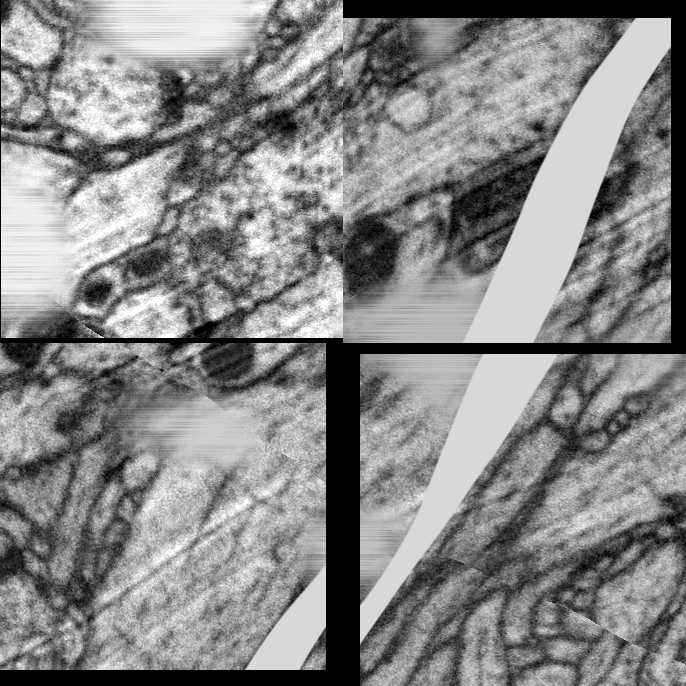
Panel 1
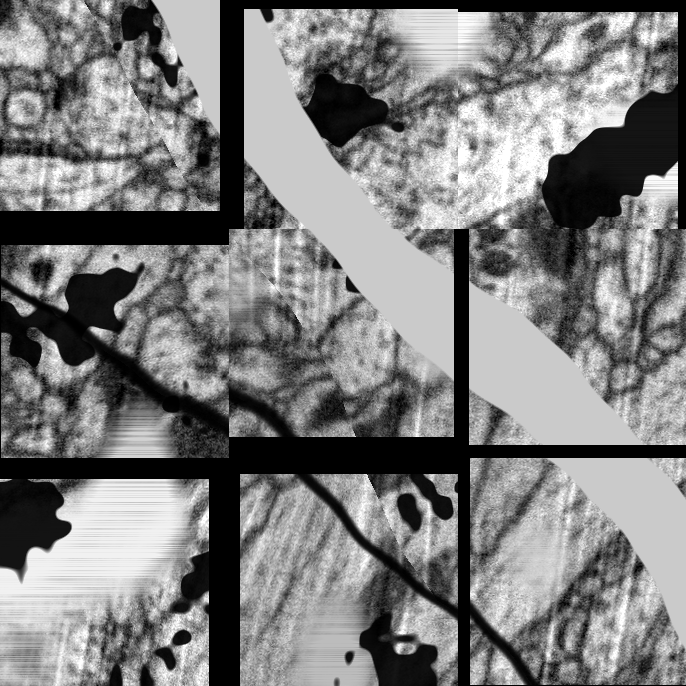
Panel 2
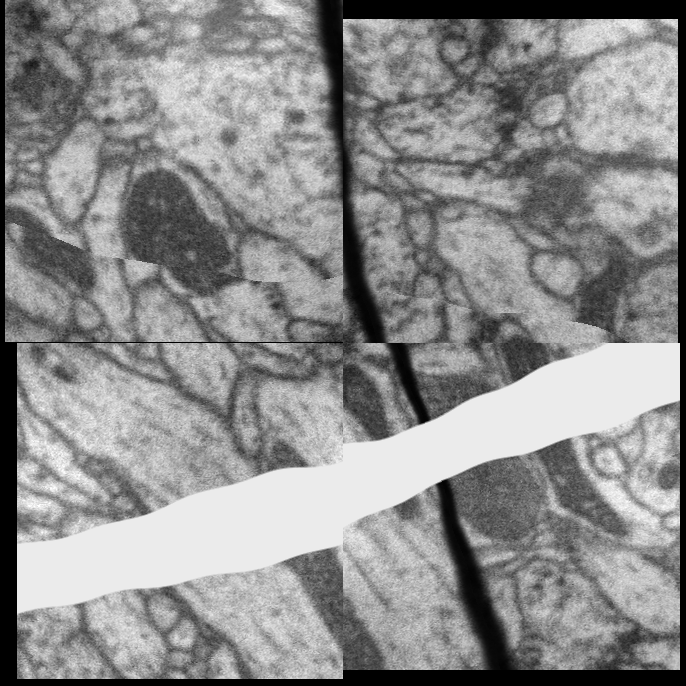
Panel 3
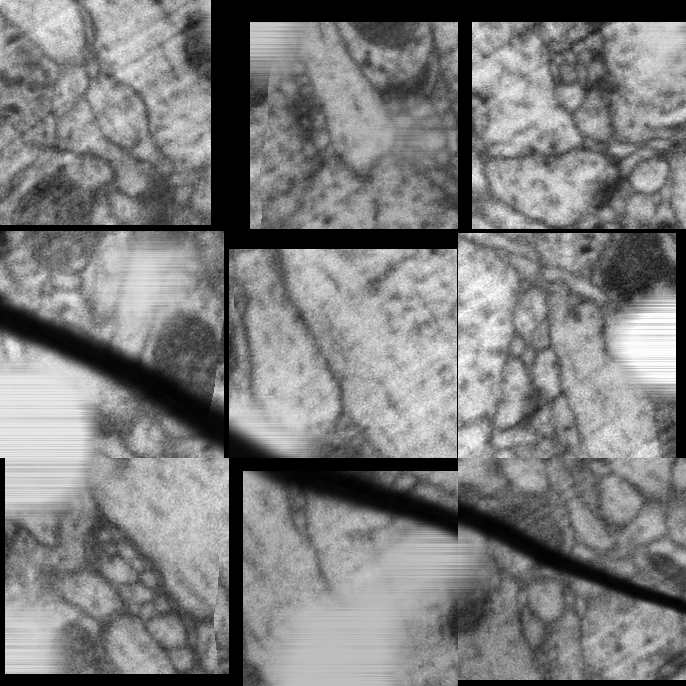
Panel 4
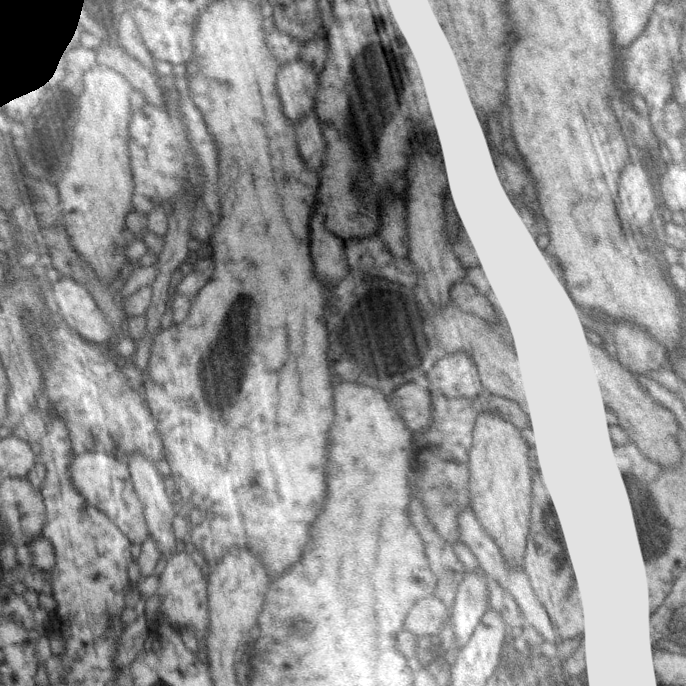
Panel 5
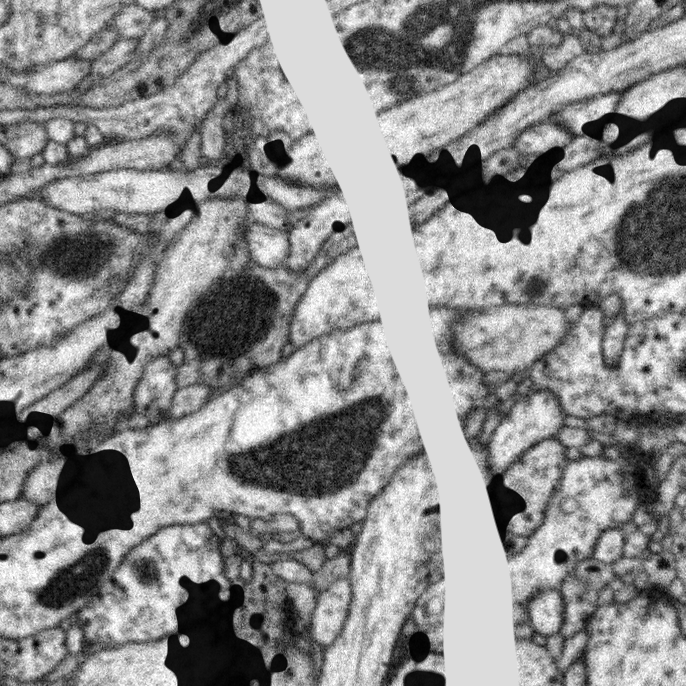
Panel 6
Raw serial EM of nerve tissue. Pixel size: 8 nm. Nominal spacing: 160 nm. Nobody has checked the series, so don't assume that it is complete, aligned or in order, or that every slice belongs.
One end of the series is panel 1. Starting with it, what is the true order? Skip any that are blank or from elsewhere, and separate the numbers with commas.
1, 2, 3, 4, 5, 6

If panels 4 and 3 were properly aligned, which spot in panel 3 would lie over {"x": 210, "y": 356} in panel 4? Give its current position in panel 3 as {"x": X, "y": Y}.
{"x": 190, "y": 233}

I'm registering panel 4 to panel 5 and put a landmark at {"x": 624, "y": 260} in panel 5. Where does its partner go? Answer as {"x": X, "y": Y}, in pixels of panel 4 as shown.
{"x": 203, "y": 544}

